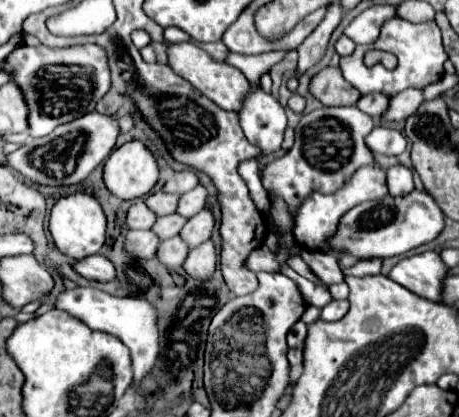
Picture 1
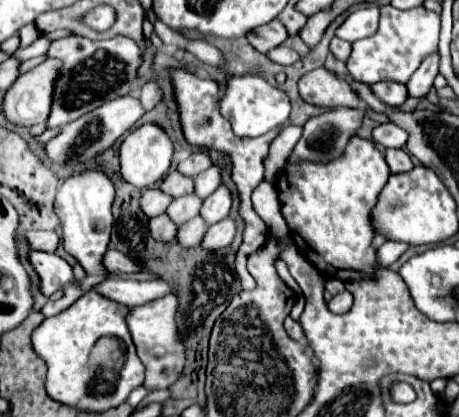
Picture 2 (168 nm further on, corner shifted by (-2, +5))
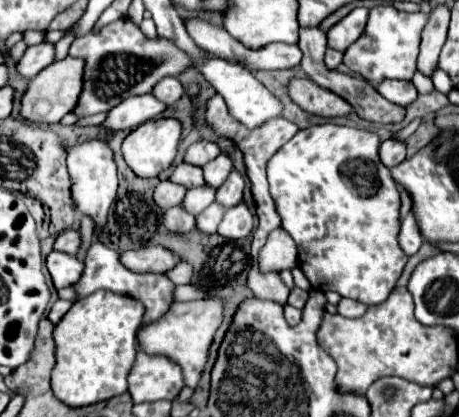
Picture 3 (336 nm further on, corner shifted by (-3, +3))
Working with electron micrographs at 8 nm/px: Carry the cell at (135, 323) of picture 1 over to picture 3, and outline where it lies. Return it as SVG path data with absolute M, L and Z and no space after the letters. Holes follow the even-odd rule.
M204 299L204 301L190 301L190 303L176 301L160 321L140 329L138 345L142 347L142 351L150 355L154 353L154 355L166 355L174 359L184 371L186 385L196 389L202 371L206 367L214 335L222 325L224 307L226 307L226 299Z

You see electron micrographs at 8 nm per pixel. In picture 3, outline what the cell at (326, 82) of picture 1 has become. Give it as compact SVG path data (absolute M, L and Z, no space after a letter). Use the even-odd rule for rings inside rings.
M308 77L290 79L288 95L300 109L312 115L346 117L352 113L352 105L348 105L348 101L342 101L342 97L328 93L328 89L314 85L314 81L310 81Z

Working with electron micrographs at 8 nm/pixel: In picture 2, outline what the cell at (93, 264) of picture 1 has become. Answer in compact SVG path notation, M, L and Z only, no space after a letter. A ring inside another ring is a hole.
M107 251L105 257L103 257L103 267L111 273L111 275L123 275L123 273L135 273L135 271L141 271L141 267L127 259L123 253L119 251Z

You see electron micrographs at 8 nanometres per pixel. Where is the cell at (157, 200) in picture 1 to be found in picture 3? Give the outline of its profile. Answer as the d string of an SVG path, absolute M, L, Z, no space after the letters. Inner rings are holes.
M180 163L180 165L174 169L170 181L180 183L180 185L184 185L186 189L192 189L192 187L204 185L202 167L194 167L194 165L190 165L190 163Z

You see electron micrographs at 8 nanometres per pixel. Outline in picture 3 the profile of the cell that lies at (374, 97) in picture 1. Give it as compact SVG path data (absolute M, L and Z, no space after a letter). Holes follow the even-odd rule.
M392 79L382 81L378 85L378 93L382 97L386 97L388 101L392 101L396 105L402 105L402 107L410 105L418 97L418 91L410 81L392 81Z

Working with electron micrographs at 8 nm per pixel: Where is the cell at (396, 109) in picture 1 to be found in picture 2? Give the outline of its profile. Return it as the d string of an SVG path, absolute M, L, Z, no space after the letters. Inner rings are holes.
M439 53L425 57L421 67L411 75L409 83L405 85L409 91L409 97L417 97L417 99L425 97L433 87L433 79L437 73L439 73Z

